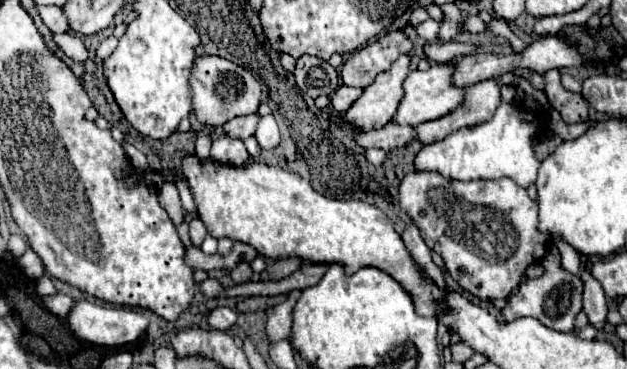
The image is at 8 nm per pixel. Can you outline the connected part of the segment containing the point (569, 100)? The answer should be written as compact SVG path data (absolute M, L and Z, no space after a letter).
M549 71L545 73L545 93L547 99L551 103L553 109L557 109L563 117L565 123L573 125L573 123L585 123L589 121L589 107L585 103L585 99L577 93L569 93L561 87L559 81L559 71Z

